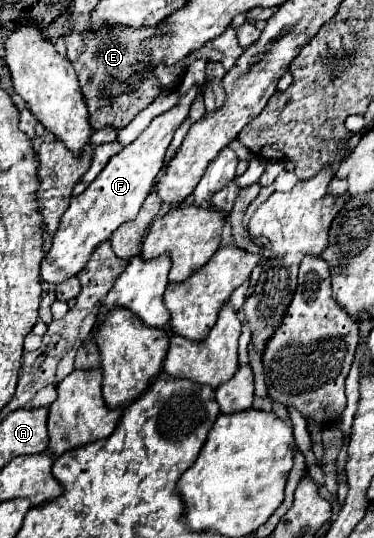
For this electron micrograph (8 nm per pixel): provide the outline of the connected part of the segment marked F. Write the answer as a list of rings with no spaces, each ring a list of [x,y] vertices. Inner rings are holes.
[[[206,83],[202,87],[194,85],[172,109],[152,119],[152,123],[118,155],[114,155],[98,179],[78,197],[72,197],[70,207],[60,219],[58,231],[52,235],[52,247],[42,261],[40,277],[46,283],[58,285],[70,277],[74,277],[90,259],[92,251],[96,249],[96,241],[108,241],[110,235],[126,221],[136,219],[144,199],[154,187],[154,181],[164,165],[166,151],[174,137],[174,131],[184,123],[192,103],[198,95],[204,95]]]

